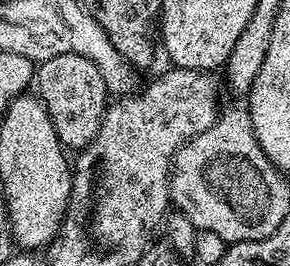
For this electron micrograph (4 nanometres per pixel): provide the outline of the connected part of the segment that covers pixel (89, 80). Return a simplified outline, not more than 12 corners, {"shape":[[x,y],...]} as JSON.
{"shape":[[82,54],[39,65],[42,99],[61,145],[99,137],[110,93]]}

